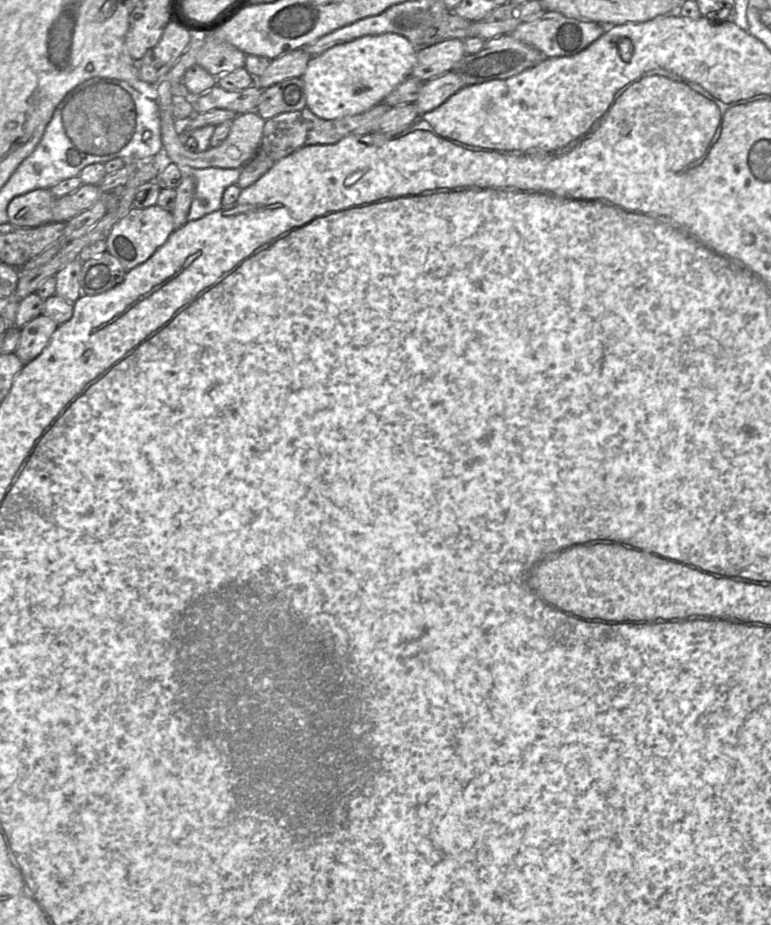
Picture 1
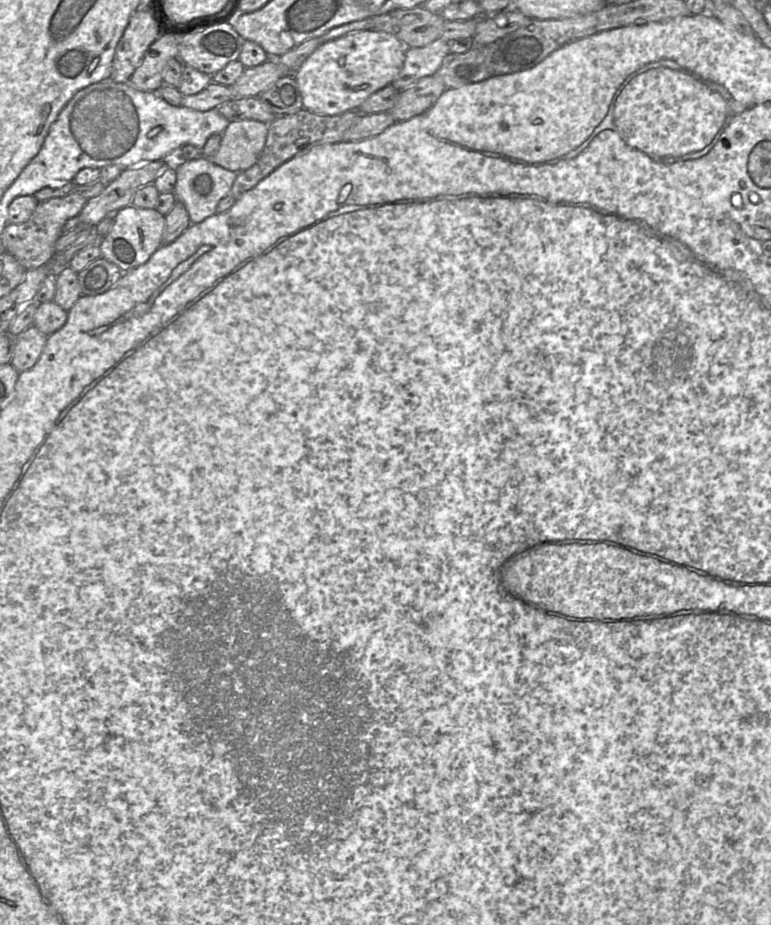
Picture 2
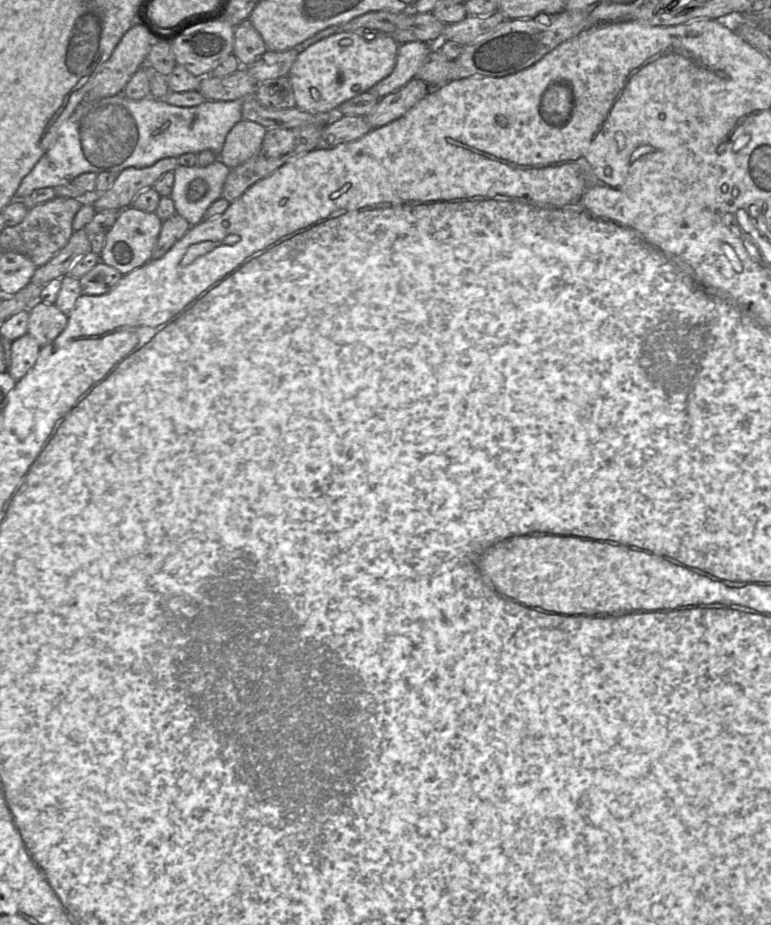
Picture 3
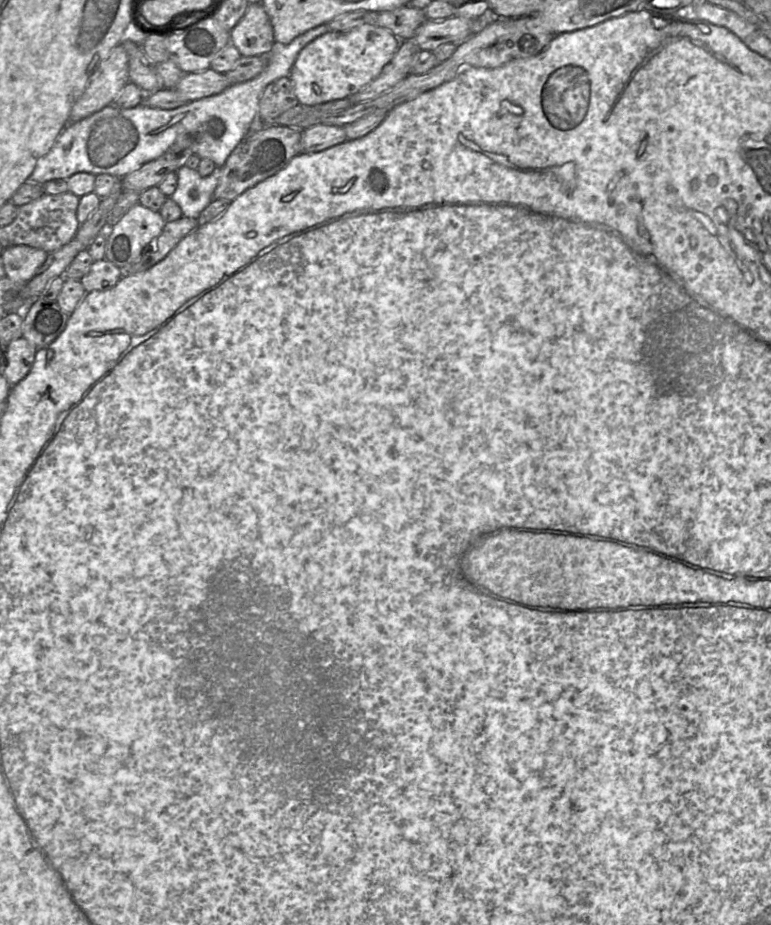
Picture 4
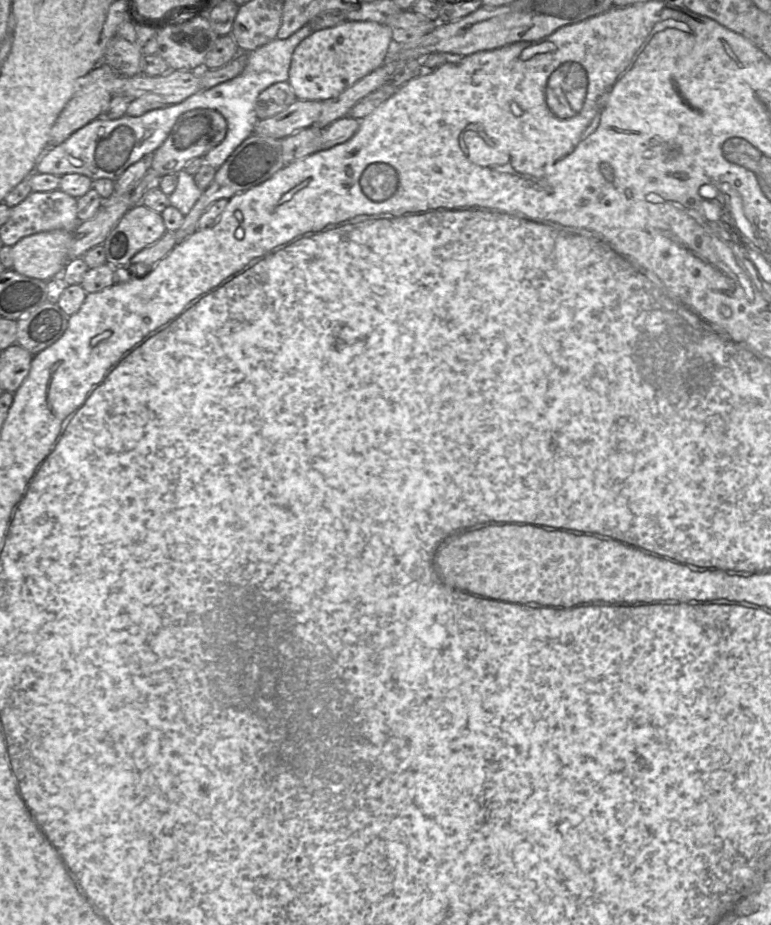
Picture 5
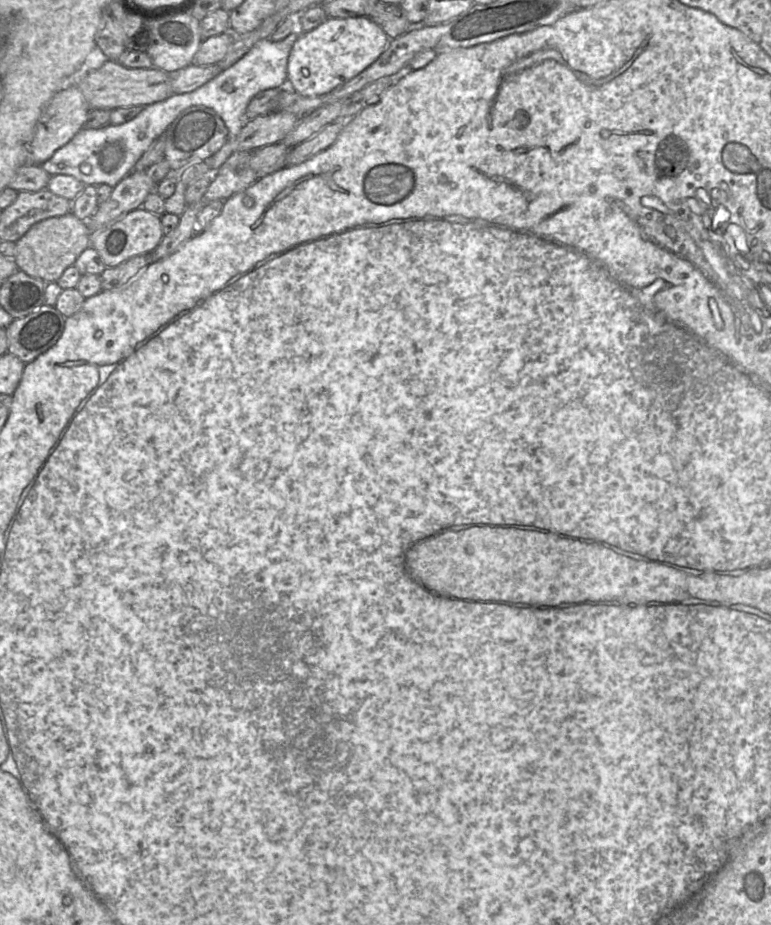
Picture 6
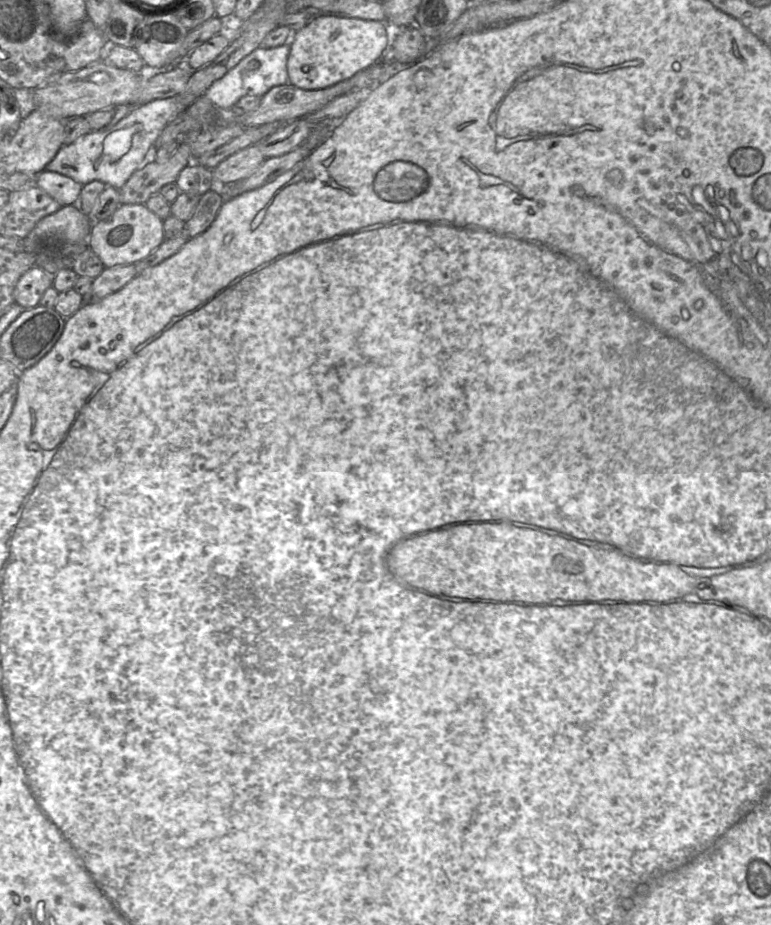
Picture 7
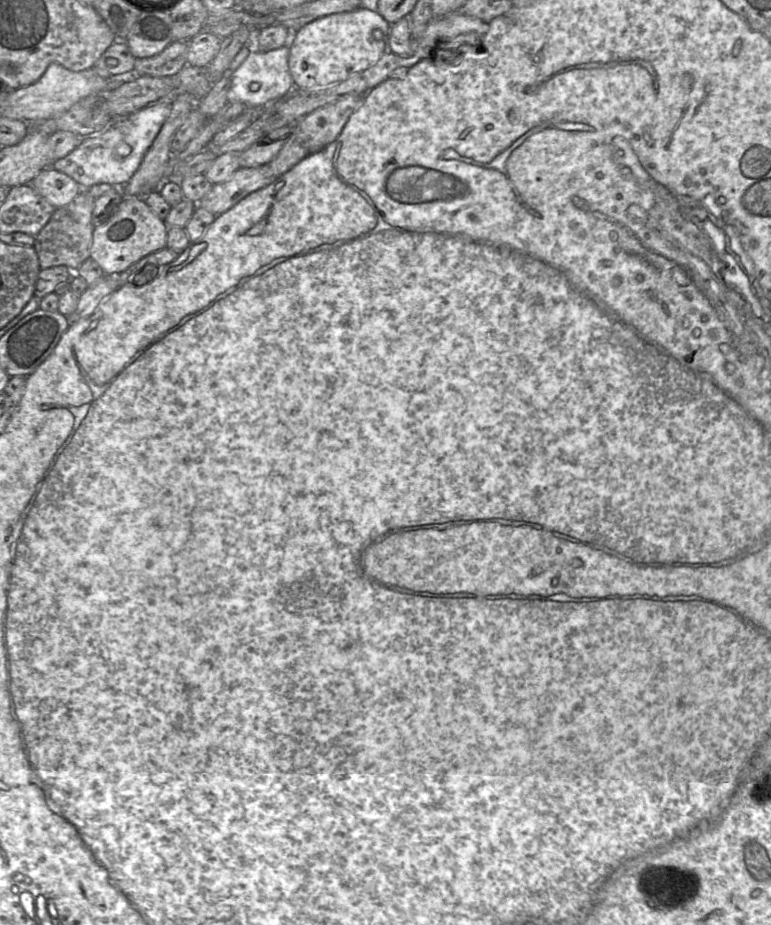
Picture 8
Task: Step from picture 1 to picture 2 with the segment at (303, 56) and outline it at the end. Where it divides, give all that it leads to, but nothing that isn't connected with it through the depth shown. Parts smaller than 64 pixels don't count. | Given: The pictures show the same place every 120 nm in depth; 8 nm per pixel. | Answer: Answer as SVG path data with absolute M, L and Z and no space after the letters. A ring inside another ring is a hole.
M268 59L264 63L245 68L242 75L229 86L236 97L257 97L285 73L276 59Z

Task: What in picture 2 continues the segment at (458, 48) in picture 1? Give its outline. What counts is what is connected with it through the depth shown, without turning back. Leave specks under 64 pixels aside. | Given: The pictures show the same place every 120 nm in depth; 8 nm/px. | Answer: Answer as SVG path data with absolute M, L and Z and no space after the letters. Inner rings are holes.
M440 38L424 47L406 48L403 67L391 85L402 91L419 79L434 75L449 53L448 41Z

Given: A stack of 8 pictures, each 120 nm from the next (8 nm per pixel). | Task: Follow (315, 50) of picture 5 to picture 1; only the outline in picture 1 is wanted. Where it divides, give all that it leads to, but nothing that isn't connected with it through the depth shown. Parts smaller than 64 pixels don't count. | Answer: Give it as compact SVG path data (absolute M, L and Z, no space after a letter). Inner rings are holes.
M395 33L367 35L336 45L318 56L313 56L302 75L305 85L306 107L324 120L340 119L366 112L382 103L396 87L411 76L417 48L404 36Z

